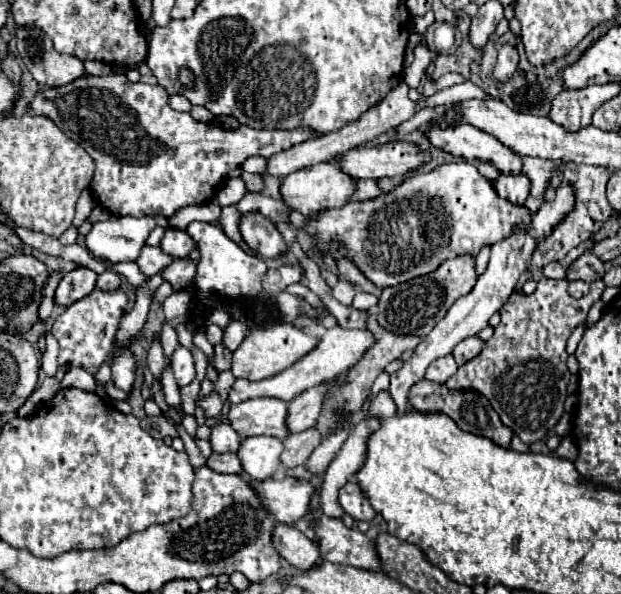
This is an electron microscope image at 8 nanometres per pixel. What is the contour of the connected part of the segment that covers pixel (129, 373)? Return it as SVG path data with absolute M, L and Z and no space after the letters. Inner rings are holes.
M122 349L112 365L112 383L118 389L130 391L132 383L134 383L134 369L136 369L136 365L134 365L132 353L128 349Z

